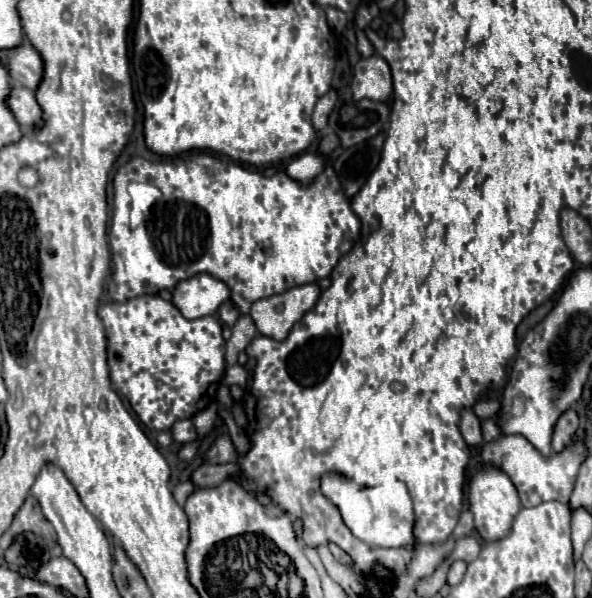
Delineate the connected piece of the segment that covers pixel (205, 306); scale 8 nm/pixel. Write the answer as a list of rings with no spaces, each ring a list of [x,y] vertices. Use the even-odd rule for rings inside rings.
[[[196,274],[182,280],[174,290],[174,304],[184,318],[202,318],[216,314],[218,308],[230,298],[230,288],[222,280],[208,274]]]

